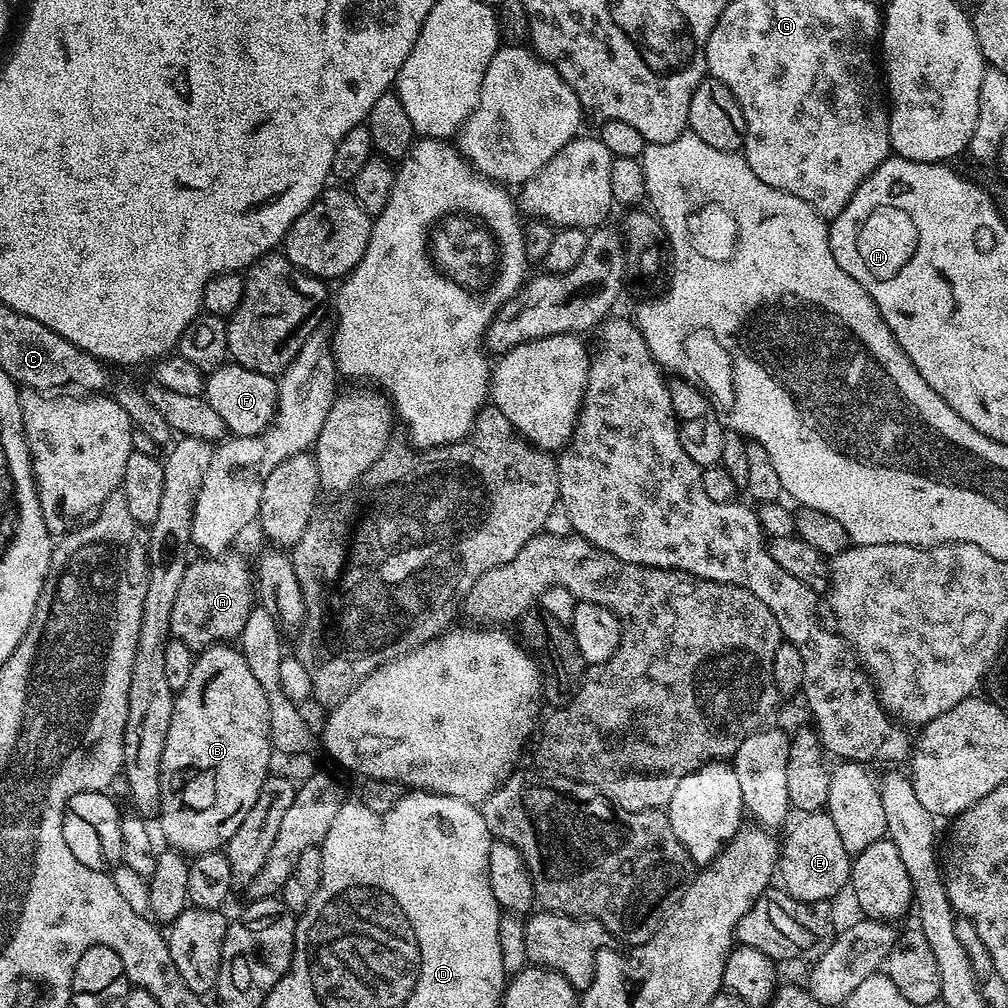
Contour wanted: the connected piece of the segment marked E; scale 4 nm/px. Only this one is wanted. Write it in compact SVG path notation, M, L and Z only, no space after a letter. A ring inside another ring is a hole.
M793 811L782 828L786 834L780 846L778 878L788 896L800 903L823 903L847 887L851 879L852 854L844 847L827 811Z

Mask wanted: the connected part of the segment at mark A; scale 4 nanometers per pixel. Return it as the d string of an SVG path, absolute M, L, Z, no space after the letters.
M232 555L193 559L184 571L182 586L178 586L178 598L174 598L174 610L170 610L168 631L187 648L203 650L217 642L231 641L239 637L246 625L247 616L254 607L254 576L250 564L242 557Z

